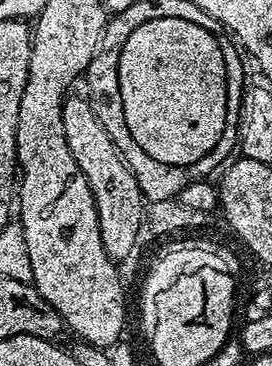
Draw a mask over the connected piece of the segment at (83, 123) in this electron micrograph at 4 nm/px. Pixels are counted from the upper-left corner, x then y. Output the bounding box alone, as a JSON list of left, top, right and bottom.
[62,98,146,261]

